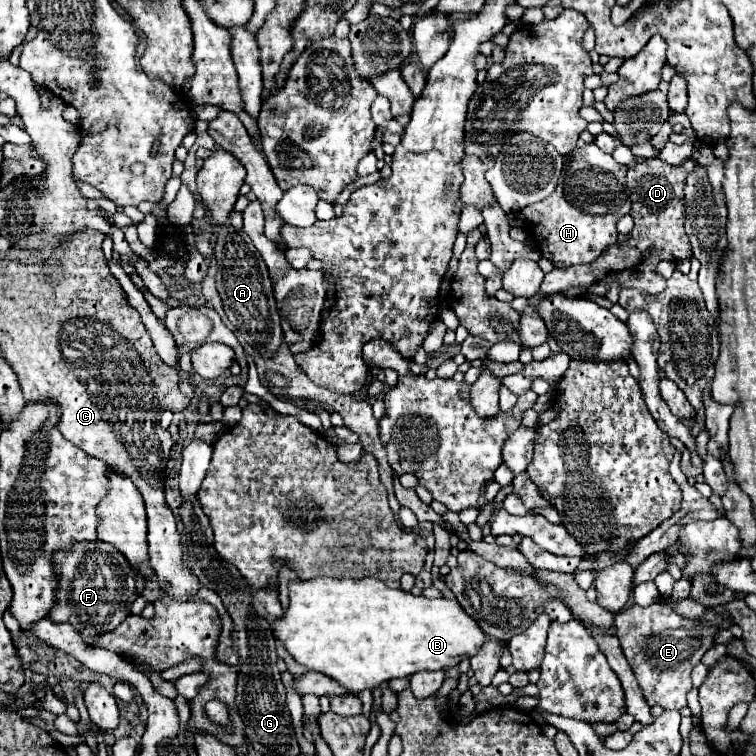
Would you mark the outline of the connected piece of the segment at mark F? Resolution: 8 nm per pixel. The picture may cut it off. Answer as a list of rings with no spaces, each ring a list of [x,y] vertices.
[[[78,542],[70,550],[54,552],[54,574],[58,576],[56,604],[46,618],[50,622],[68,622],[88,644],[90,636],[112,632],[126,616],[132,602],[142,594],[146,578],[130,568],[130,562],[114,546],[104,542]]]

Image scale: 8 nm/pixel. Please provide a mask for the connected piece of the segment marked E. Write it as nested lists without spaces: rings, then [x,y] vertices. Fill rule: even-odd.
[[[658,600],[646,608],[632,602],[616,616],[616,630],[622,652],[630,662],[650,706],[660,704],[662,708],[674,710],[686,706],[686,694],[692,690],[690,672],[714,646],[714,636],[720,630],[730,628],[728,616],[728,612],[718,614],[708,608],[704,612],[704,620],[688,620],[680,616],[666,600]]]

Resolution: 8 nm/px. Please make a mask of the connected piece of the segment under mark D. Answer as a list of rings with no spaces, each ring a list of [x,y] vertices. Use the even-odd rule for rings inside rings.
[[[650,158],[638,162],[628,170],[626,186],[632,200],[630,216],[634,218],[634,228],[628,232],[622,244],[606,248],[598,262],[584,266],[552,268],[540,286],[542,294],[554,294],[558,290],[582,288],[584,294],[606,296],[612,282],[618,282],[620,288],[636,288],[644,294],[660,294],[666,288],[666,280],[656,274],[656,264],[662,260],[682,260],[690,258],[690,238],[684,232],[684,184],[690,166],[668,166],[660,158]]]

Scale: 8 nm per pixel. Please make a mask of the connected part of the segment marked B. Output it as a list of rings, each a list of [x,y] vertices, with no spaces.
[[[320,576],[314,580],[296,580],[290,584],[290,606],[284,612],[284,616],[280,620],[274,622],[274,634],[276,638],[286,646],[286,650],[298,660],[298,664],[304,664],[308,670],[318,670],[322,674],[332,676],[334,680],[338,680],[346,690],[358,694],[366,688],[378,688],[380,684],[392,680],[392,678],[406,678],[412,676],[416,672],[422,670],[448,670],[458,666],[464,658],[472,658],[474,654],[478,654],[478,650],[482,648],[482,642],[486,642],[486,634],[482,632],[482,628],[476,624],[476,620],[472,620],[470,616],[466,616],[464,608],[456,602],[456,600],[448,600],[448,598],[436,598],[430,600],[426,596],[414,596],[410,592],[404,590],[392,590],[388,588],[382,580],[378,578],[362,578],[362,580],[354,580],[354,578],[328,578],[328,576]]]

